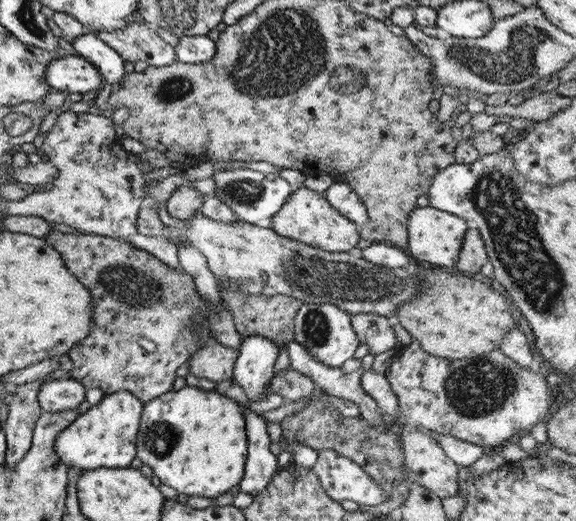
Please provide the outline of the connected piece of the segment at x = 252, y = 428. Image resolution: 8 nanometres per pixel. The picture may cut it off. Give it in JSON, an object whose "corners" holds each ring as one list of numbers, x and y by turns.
{"corners":[[242,408,242,418,247,439,246,465,244,474,237,483,240,493,255,496,262,491,277,470,277,456,269,450,270,438,266,432,265,416]]}

